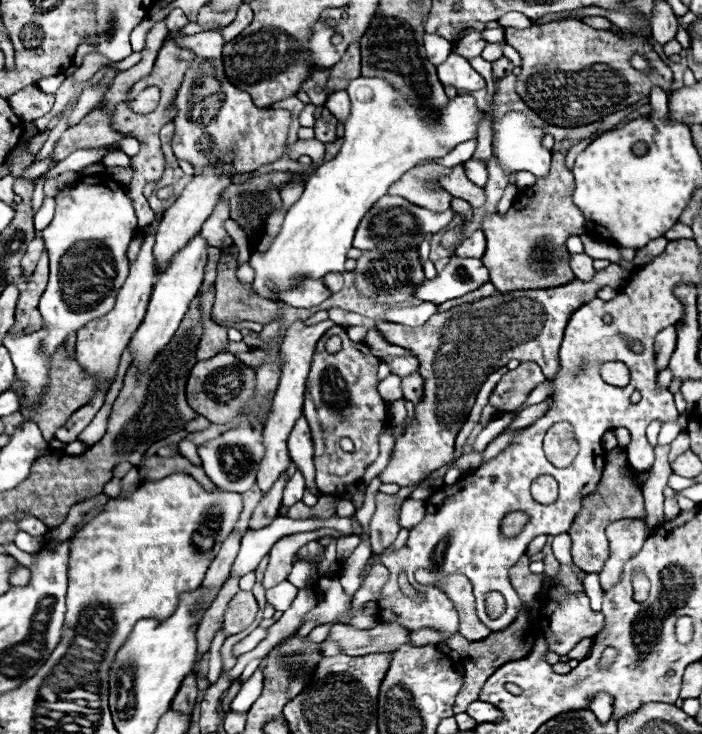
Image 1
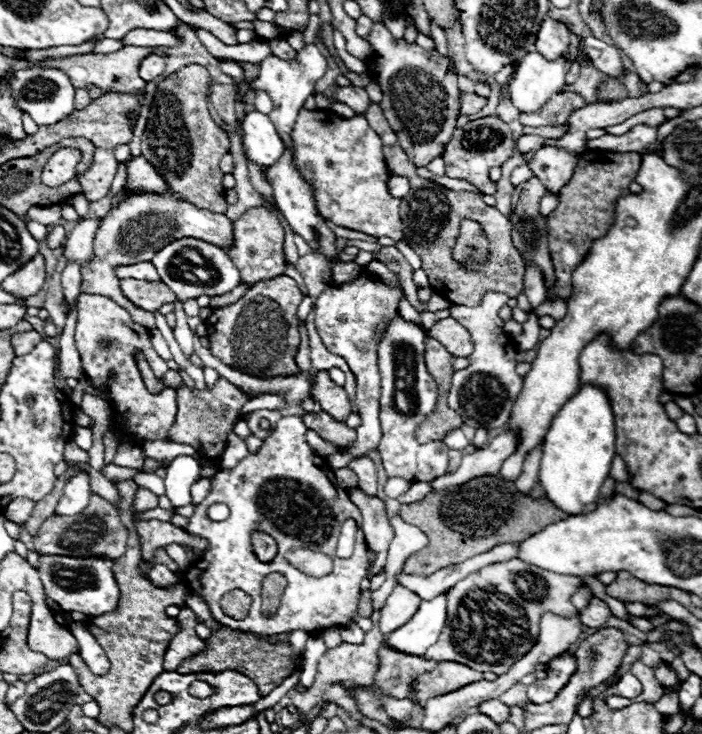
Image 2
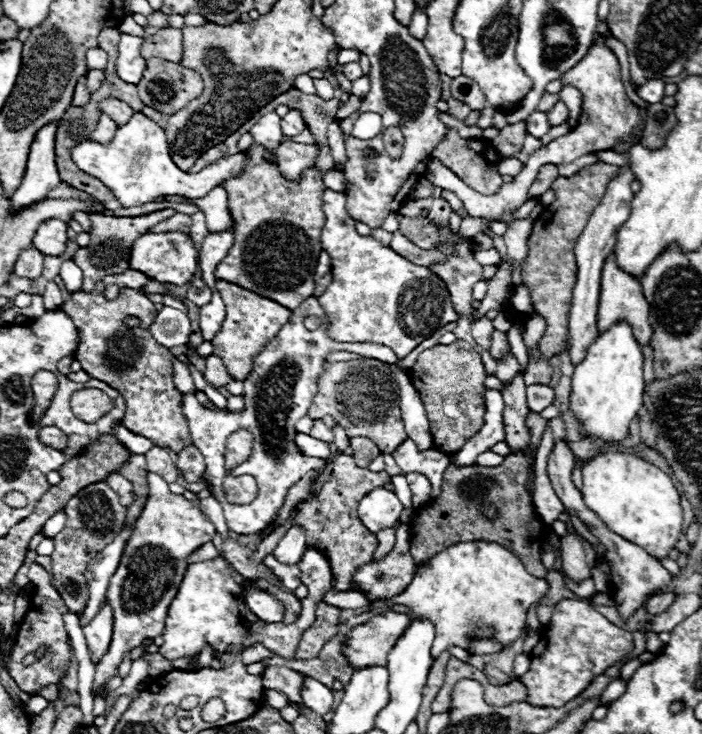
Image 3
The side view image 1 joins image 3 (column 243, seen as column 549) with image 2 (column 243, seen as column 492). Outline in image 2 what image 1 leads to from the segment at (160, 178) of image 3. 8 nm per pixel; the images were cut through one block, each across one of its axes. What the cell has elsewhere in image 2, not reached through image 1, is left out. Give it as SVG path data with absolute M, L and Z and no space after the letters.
M256 110L248 112L242 120L242 130L244 130L244 152L250 162L268 166L278 160L278 156L284 150L284 144L270 122L266 114L260 114Z

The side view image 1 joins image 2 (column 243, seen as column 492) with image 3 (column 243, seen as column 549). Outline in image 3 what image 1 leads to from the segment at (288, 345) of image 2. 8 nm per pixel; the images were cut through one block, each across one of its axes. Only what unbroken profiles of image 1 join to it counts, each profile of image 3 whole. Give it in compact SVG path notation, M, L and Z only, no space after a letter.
M224 280L216 282L216 290L220 292L224 304L226 304L228 316L222 324L222 332L216 336L218 340L212 342L214 354L222 358L228 372L236 380L244 380L250 374L250 366L254 362L254 356L264 348L264 344L268 344L278 334L278 328L282 328L282 324L286 324L290 320L292 310L288 310L286 306L282 306L270 298L264 298L260 294L254 294L246 288L240 288L240 286L224 282Z

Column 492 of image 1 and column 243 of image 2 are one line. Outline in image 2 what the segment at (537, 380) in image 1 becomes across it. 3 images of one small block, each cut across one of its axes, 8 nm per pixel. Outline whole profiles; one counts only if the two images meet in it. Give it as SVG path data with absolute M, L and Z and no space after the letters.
M218 378L214 386L210 386L210 388L206 386L202 390L182 384L176 390L176 394L178 394L178 412L176 412L174 426L168 432L168 438L172 438L174 442L180 442L180 444L190 444L196 450L196 454L200 454L198 458L206 460L206 464L200 466L202 476L212 478L218 472L216 464L218 464L222 452L226 450L226 436L232 430L232 426L240 414L240 408L252 396L242 392L236 384L232 384L226 378Z

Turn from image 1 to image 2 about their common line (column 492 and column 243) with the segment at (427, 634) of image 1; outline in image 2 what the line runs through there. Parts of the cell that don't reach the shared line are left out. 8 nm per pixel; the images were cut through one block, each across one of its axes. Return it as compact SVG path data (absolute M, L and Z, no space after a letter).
M224 626L220 630L212 630L212 636L206 642L206 650L184 660L178 666L178 674L192 674L192 672L222 672L222 670L238 670L238 672L246 672L246 676L250 676L252 680L256 680L260 694L266 696L270 694L276 686L280 686L294 670L300 670L304 664L302 656L296 656L292 652L290 642L264 642L260 638L256 638L250 632L238 632L229 627Z

